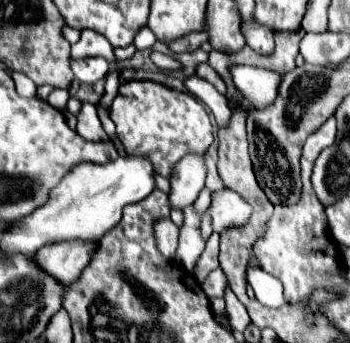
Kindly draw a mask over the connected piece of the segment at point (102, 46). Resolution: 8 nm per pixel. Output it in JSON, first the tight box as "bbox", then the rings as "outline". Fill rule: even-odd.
{"bbox":[70,29,116,65],"outline":[[[88,29],[82,31],[82,37],[76,45],[71,45],[70,55],[71,57],[74,57],[74,55],[78,55],[78,57],[98,55],[98,57],[104,57],[108,63],[116,65],[116,57],[112,53],[112,45],[108,43],[108,39],[102,37],[100,33],[96,33],[96,31],[88,31]]]}

